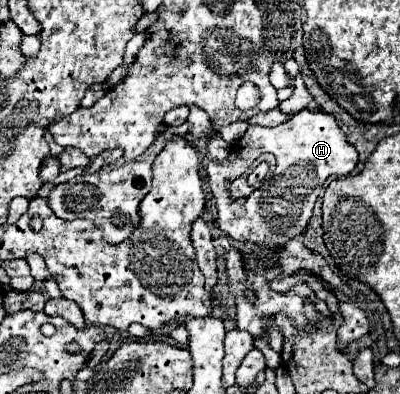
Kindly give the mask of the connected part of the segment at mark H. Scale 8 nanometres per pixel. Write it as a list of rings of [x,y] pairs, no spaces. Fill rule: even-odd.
[[[303,110],[275,128],[249,126],[229,148],[229,156],[223,162],[211,160],[207,164],[207,178],[217,208],[217,228],[237,242],[257,244],[263,252],[279,252],[289,240],[305,232],[325,180],[353,172],[357,156],[357,150],[345,140],[343,130],[337,126],[335,116],[321,110]],[[263,152],[271,152],[277,160],[273,182],[257,186],[249,198],[231,202],[223,182],[239,178]]]

